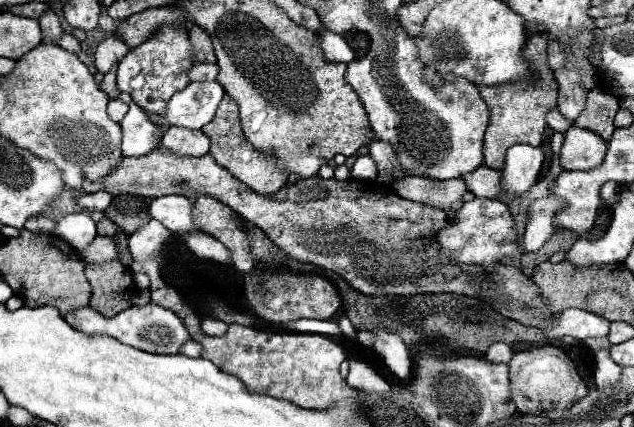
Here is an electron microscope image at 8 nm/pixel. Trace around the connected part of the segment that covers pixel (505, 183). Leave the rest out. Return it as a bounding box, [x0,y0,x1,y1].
[500,144,544,204]

